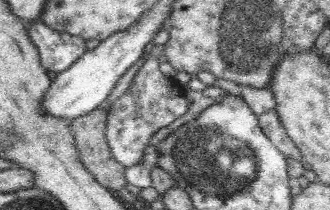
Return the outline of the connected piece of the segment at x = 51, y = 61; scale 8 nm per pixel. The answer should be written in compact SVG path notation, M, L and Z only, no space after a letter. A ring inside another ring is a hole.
M40 20L32 21L27 34L38 49L41 65L47 71L59 73L70 68L87 50L84 38L58 32Z

